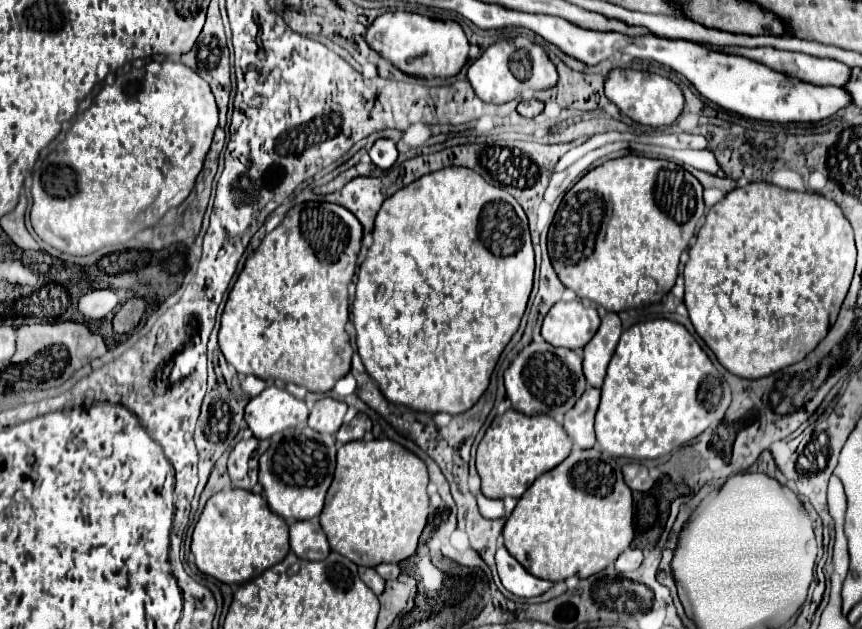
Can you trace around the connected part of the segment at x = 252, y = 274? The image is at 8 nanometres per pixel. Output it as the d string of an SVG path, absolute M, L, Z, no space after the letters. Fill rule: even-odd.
M305 202L305 204L295 204L283 218L283 222L269 232L261 246L247 258L233 290L229 292L225 310L223 310L223 318L221 318L221 328L219 328L219 346L223 356L227 358L229 364L235 366L235 370L239 374L251 374L263 380L283 380L283 382L293 382L299 386L305 386L309 392L327 392L335 386L335 382L339 378L343 378L349 370L351 370L351 356L353 356L353 348L349 342L349 336L345 332L345 324L349 318L349 306L347 306L347 284L351 282L353 274L355 274L355 266L357 266L357 254L361 248L361 236L363 236L363 228L359 224L359 220L343 206L337 204L329 204L329 202Z

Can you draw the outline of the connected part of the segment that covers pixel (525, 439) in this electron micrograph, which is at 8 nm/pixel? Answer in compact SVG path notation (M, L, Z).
M507 410L495 416L477 448L477 472L481 476L481 492L487 498L521 498L535 478L559 466L571 452L571 440L561 424L551 416L523 416Z

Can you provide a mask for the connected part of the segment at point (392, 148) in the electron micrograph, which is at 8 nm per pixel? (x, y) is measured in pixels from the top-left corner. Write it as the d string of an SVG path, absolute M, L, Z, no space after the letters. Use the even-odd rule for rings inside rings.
M379 138L371 150L369 150L369 156L373 160L373 164L381 170L387 170L393 166L393 162L397 160L397 146L391 138Z

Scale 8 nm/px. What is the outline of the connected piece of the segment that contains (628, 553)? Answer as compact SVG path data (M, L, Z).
M627 548L627 550L621 552L621 556L615 560L615 570L617 570L617 572L631 572L631 570L639 568L641 562L643 562L641 550Z

